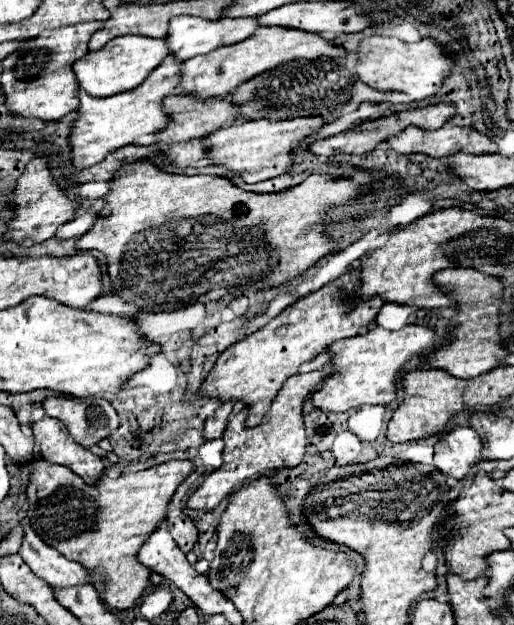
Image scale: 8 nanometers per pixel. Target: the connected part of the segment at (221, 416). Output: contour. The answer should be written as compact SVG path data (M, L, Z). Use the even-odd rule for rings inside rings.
M227 400L227 402L223 402L223 404L217 408L217 412L215 412L211 418L205 420L205 428L203 428L205 440L213 440L213 438L221 438L221 436L223 436L225 426L227 426L227 420L229 420L233 408L235 408L235 402Z

